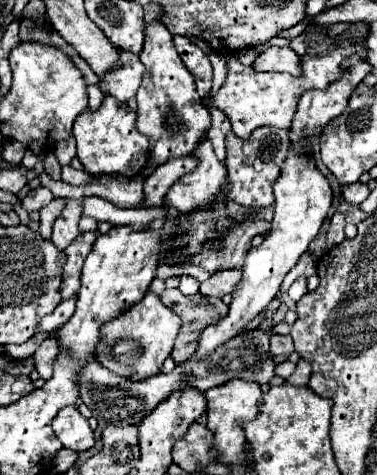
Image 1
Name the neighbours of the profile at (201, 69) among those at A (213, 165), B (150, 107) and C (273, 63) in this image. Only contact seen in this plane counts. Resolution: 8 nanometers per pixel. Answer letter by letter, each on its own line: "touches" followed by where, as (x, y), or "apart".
A: apart
B: touches (187, 68)
C: apart

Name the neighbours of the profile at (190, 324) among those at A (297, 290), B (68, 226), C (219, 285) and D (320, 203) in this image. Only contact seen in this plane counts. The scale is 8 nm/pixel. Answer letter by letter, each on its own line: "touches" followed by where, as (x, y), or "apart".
A: apart
B: apart
C: touches (209, 297)
D: touches (206, 327)

